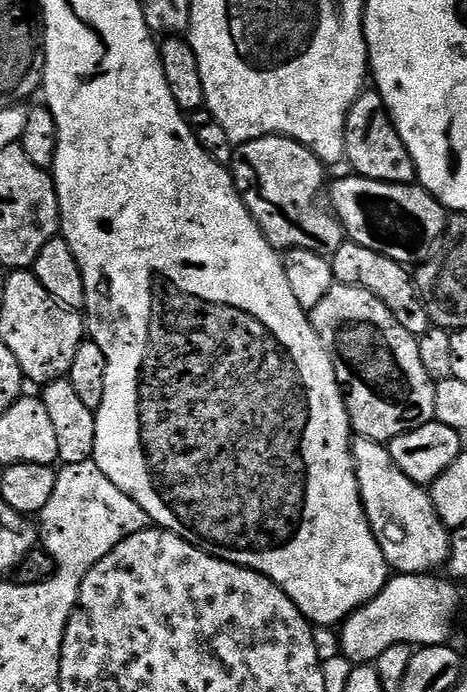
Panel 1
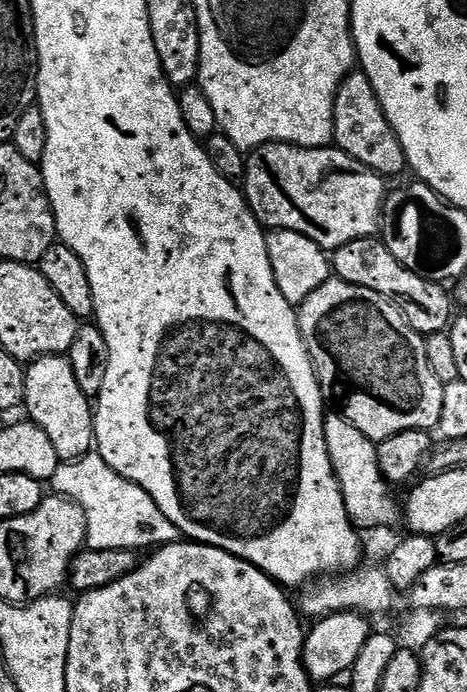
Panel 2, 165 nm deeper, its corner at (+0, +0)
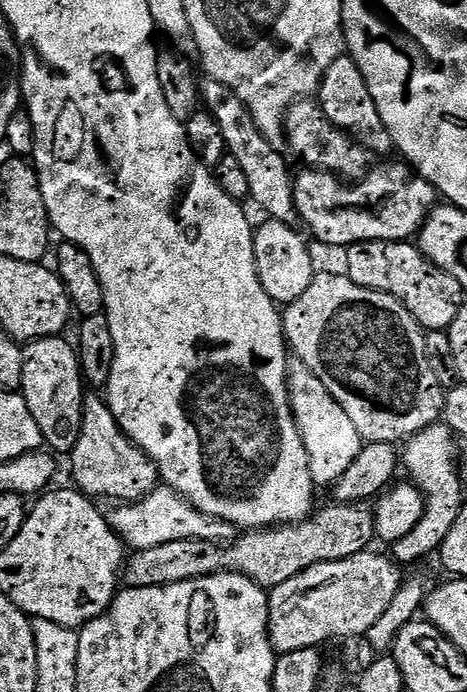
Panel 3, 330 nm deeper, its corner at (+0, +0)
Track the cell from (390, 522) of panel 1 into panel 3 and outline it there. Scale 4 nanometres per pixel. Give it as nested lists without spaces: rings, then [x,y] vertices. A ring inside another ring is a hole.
[[[293,359],[289,363],[288,393],[296,425],[302,434],[302,442],[306,446],[313,485],[335,485],[336,481],[346,474],[346,470],[350,470],[350,462],[358,458],[362,447],[358,430],[354,430],[354,422],[350,422],[346,410],[342,410],[342,406],[334,402],[330,390],[326,390],[326,386],[318,382],[318,378],[301,360]]]

